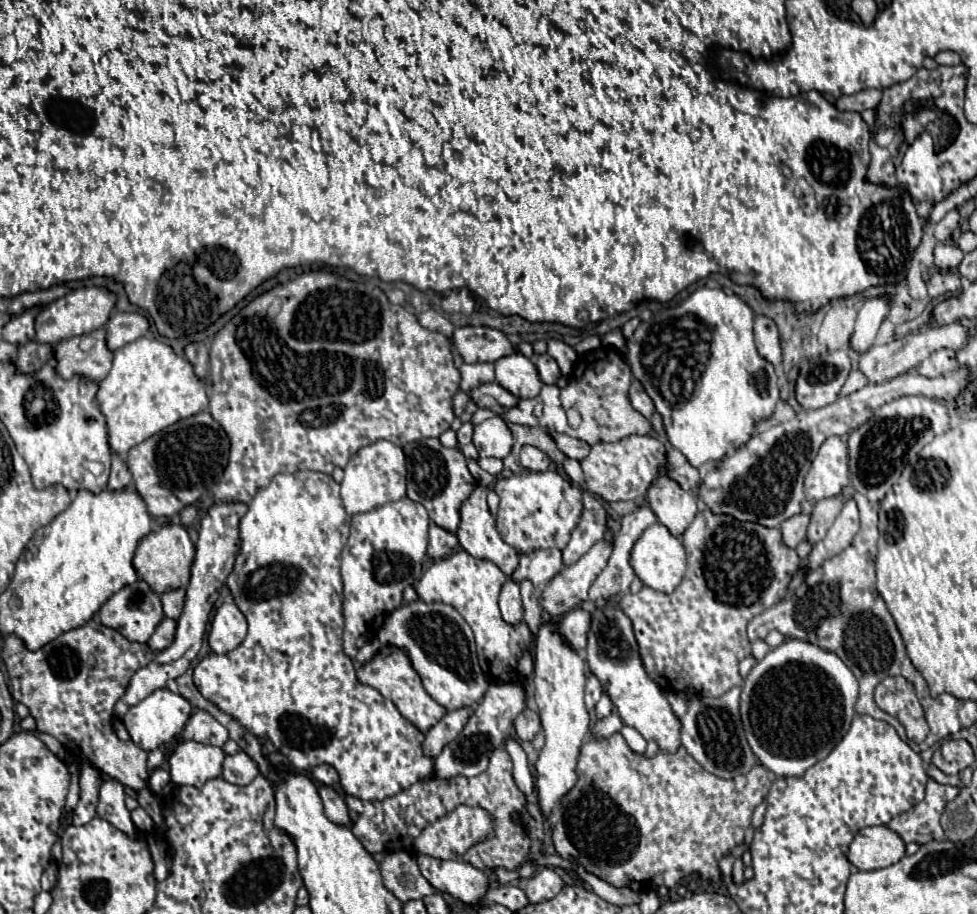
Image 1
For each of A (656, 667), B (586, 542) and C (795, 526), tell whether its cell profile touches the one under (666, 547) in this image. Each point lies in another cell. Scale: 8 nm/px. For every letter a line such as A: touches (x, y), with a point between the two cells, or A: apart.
A: touches (682, 577)
B: apart
C: apart

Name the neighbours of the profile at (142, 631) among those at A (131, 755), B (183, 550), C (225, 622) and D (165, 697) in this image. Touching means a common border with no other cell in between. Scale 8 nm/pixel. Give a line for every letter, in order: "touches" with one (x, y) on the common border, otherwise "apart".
A: touches (118, 632)
B: touches (149, 585)
C: apart
D: apart

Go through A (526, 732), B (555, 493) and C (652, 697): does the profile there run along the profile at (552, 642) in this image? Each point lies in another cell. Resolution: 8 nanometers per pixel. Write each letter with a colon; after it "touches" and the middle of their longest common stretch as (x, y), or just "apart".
A: touches (538, 716)
B: apart
C: touches (585, 662)

